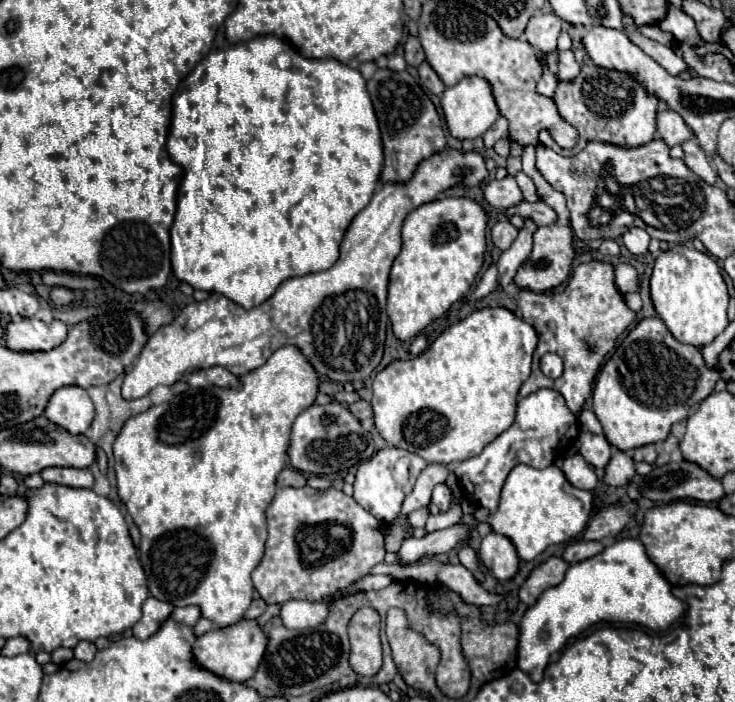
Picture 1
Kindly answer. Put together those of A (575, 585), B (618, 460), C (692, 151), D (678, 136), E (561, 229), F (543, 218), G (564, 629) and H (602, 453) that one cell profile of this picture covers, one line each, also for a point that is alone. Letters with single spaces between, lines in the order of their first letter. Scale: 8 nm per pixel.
A G
B
C
D
E
F
H

